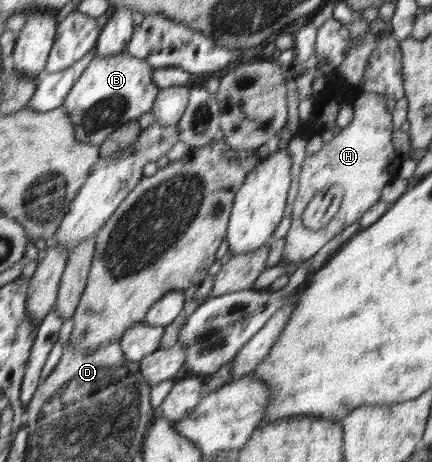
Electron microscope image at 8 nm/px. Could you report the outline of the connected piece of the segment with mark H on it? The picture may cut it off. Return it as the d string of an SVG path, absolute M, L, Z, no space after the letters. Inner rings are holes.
M364 93L358 95L351 106L353 107L351 123L333 136L332 140L323 145L318 152L306 155L302 162L298 176L300 186L298 186L298 196L294 200L290 230L285 236L282 262L300 265L308 261L328 244L331 238L354 222L360 221L371 206L381 200L383 188L397 177L397 165L401 156L393 147L391 137L393 118L386 108L386 99L379 94ZM335 185L344 187L340 210L334 214L334 218L328 222L326 228L320 230L304 228L302 214L306 205L319 191Z

